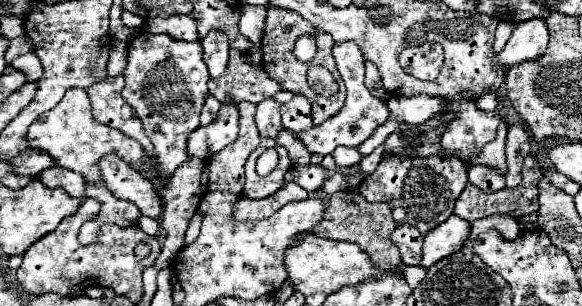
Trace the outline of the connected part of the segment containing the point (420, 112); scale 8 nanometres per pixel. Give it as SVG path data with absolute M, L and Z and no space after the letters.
M419 94L413 98L403 98L403 96L391 96L387 100L389 108L389 120L381 124L357 150L361 156L371 154L377 146L381 146L389 134L399 132L401 124L409 128L417 128L423 122L427 122L431 116L443 112L443 100L429 96L429 94Z

